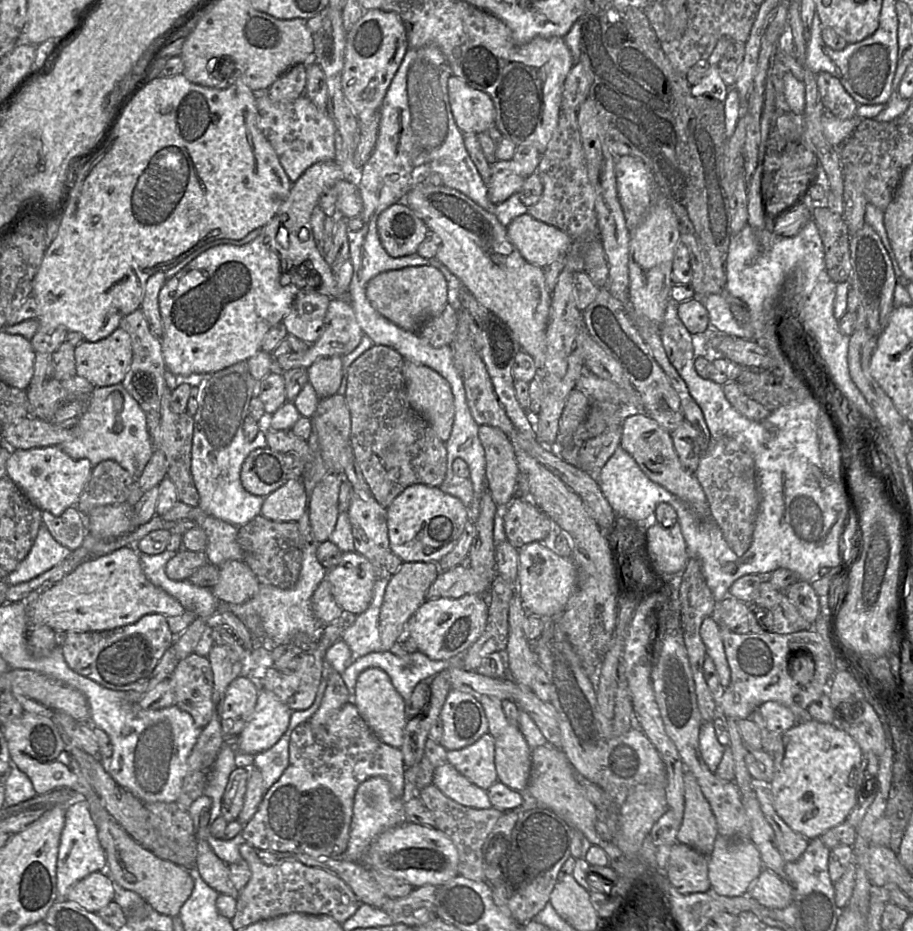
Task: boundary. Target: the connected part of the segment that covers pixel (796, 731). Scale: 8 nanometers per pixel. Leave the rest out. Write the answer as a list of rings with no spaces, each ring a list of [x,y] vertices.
[[[800,720],[783,734],[773,754],[775,773],[771,790],[779,816],[808,840],[845,822],[856,804],[863,756],[857,741],[836,723]]]

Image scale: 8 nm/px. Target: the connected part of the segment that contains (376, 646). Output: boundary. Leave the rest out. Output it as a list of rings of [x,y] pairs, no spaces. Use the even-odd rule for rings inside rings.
[[[391,575],[380,576],[375,582],[369,607],[356,615],[355,621],[344,631],[343,640],[352,652],[353,660],[372,652],[380,652],[379,616]]]

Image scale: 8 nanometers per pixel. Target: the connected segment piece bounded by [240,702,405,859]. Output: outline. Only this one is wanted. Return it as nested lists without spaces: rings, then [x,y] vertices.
[[[348,702],[333,713],[325,724],[315,726],[308,720],[292,731],[288,767],[265,792],[258,810],[240,834],[256,850],[304,853],[314,858],[340,858],[348,845],[358,786],[371,777],[379,776],[389,782],[395,797],[404,798],[404,773],[402,751],[382,742],[366,724],[354,703]]]

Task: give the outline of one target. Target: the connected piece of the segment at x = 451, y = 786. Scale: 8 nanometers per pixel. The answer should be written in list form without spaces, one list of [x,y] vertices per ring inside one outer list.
[[[449,762],[434,768],[433,783],[443,794],[463,806],[475,809],[493,807],[488,791],[473,784]]]

